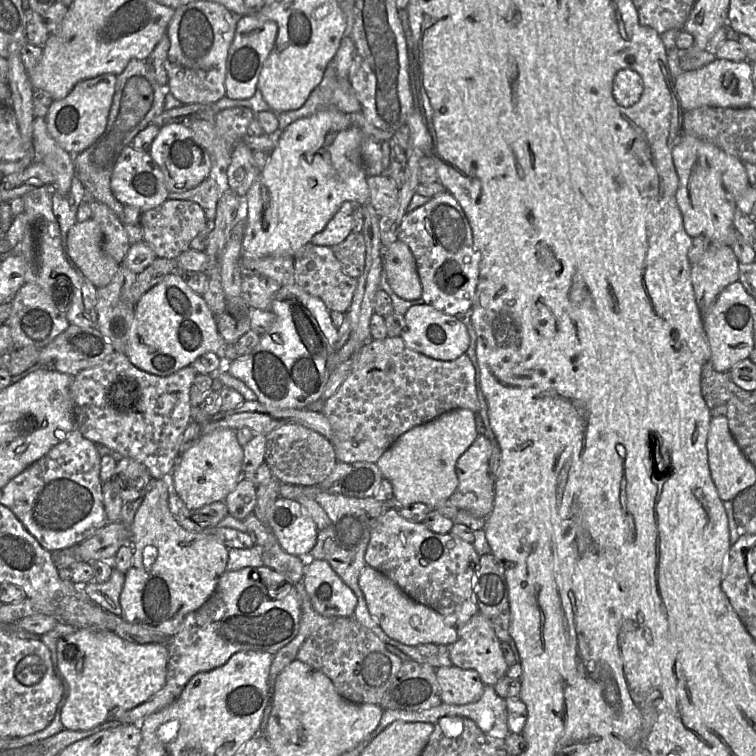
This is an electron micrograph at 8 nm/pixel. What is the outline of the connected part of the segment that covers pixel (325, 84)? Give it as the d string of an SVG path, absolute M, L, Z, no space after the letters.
M333 60L327 66L322 81L311 92L302 107L277 115L278 128L282 133L289 124L329 108L346 114L361 112L361 105L349 78L340 78L337 75Z

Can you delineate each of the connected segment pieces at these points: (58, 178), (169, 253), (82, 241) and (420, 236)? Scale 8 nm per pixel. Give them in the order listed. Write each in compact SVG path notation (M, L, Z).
M35 117L33 120L33 145L36 160L44 163L53 174L53 192L67 194L75 177L74 158L49 135L43 117Z
M167 199L159 206L142 212L140 226L144 241L158 257L176 259L189 249L190 242L205 229L206 217L195 202Z
M93 219L77 222L70 228L65 242L65 253L68 260L70 259L96 288L106 286L120 267L120 264L104 251L102 230Z
M450 192L437 194L426 204L407 212L399 227L398 239L409 246L415 257L424 304L450 315L472 307L479 282L481 253L474 246L465 212Z

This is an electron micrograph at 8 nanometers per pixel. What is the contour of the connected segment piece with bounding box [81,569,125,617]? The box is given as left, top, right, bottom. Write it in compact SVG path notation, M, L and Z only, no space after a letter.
M113 569L109 580L105 583L89 582L82 585L81 590L93 604L122 617L120 594L124 581L125 574Z

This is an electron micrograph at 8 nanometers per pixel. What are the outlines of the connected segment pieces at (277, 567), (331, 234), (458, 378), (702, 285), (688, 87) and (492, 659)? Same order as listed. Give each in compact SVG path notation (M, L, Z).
M270 530L267 543L261 548L263 565L283 575L287 582L296 585L303 581L305 564L295 555L287 553Z
M351 201L342 203L325 228L312 237L311 242L317 246L330 248L343 242L352 233L353 213L354 207Z
M388 336L381 340L373 339L360 349L354 367L337 391L325 402L322 414L331 425L329 441L337 461L376 463L402 434L458 408L472 410L475 415L480 413L475 369L470 358L463 354L455 360L433 359L410 349L401 336Z
M712 242L691 270L692 287L702 316L711 308L718 295L738 280L739 260L733 249Z
M717 58L699 69L683 71L674 80L674 87L681 108L684 111L701 106L724 108L747 107L753 98L754 92L751 63L747 60L736 62Z
M477 612L467 622L455 626L457 630L456 641L449 645L452 664L462 669L476 670L485 685L494 686L506 675L509 668L501 649L501 641L485 616Z

